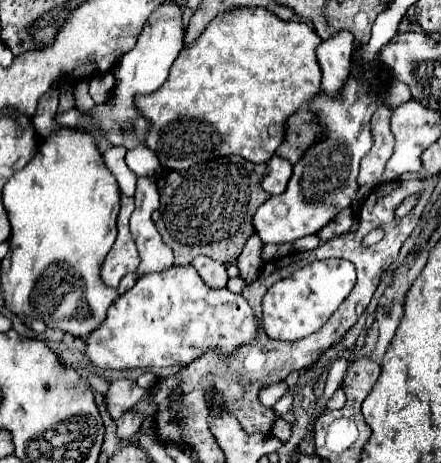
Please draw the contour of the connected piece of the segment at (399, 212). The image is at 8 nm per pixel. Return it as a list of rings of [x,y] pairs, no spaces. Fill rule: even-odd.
[[[418,193],[407,197],[407,199],[405,199],[397,209],[395,209],[395,217],[399,217],[399,219],[401,219],[401,217],[405,217],[405,215],[407,215],[407,213],[409,213],[409,211],[411,211],[417,204],[418,198]]]

